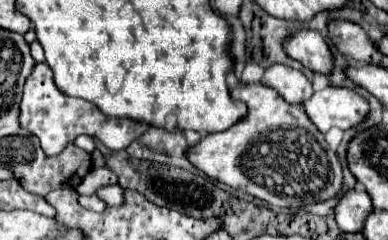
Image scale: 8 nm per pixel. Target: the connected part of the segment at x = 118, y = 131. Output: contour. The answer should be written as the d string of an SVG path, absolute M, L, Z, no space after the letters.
M47 63L33 65L31 75L25 81L23 99L19 105L19 123L23 125L23 129L27 129L27 133L39 137L41 149L43 149L43 153L47 153L47 157L59 155L61 149L65 149L69 143L73 143L73 139L77 135L83 135L83 133L99 139L107 149L119 151L119 149L127 149L131 145L131 141L135 141L137 137L143 135L143 131L149 129L149 125L139 125L139 121L105 117L89 101L67 97L65 93L61 93L55 87L53 73Z

